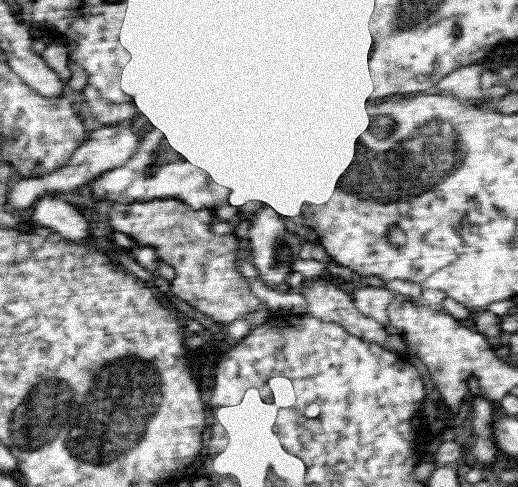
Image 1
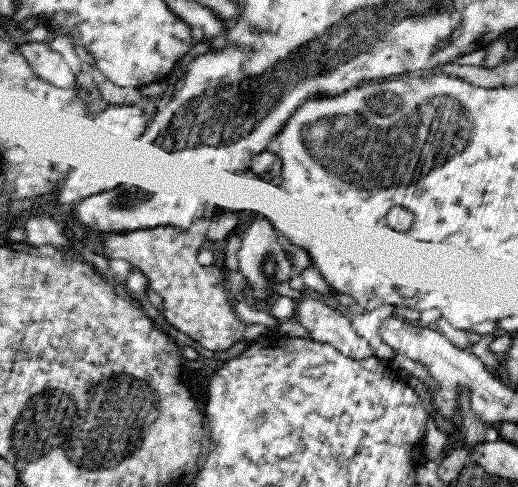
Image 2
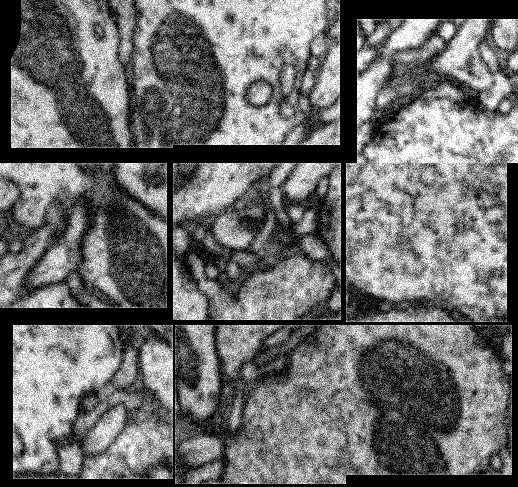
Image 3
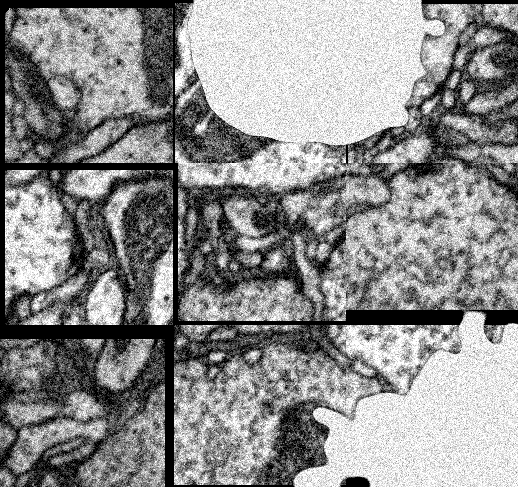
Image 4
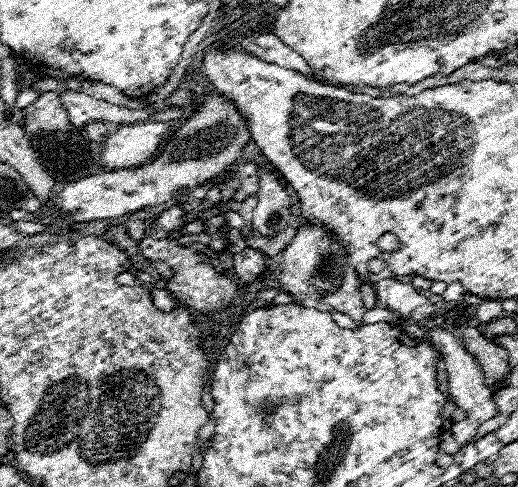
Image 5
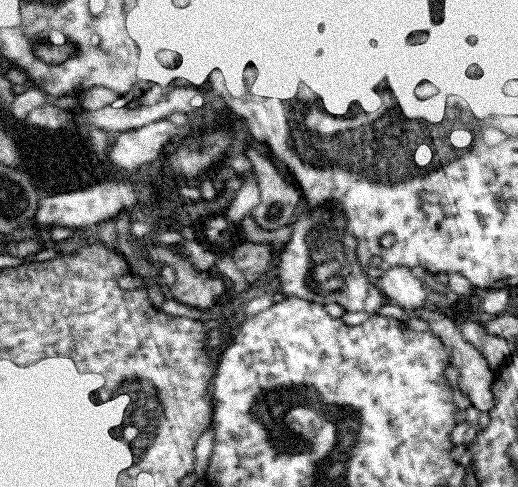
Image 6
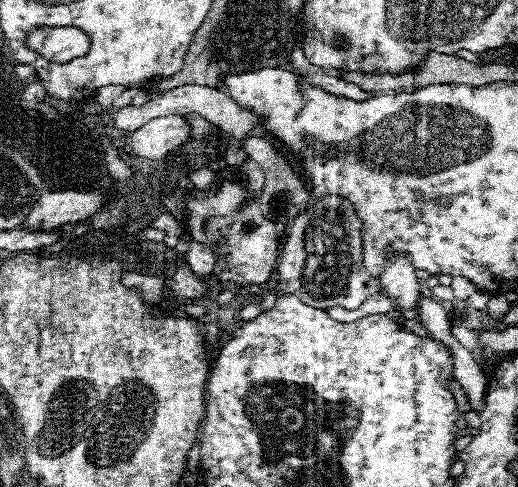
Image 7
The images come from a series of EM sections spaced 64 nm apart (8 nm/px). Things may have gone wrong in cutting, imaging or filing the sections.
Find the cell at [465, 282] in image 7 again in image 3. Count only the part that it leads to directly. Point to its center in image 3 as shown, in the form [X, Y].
[319, 46]

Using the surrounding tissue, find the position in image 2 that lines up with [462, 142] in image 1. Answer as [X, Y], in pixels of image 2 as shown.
[469, 121]

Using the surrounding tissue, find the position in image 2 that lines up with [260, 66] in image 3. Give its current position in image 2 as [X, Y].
[426, 217]

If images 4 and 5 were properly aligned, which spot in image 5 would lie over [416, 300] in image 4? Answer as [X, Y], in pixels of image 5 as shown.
[290, 413]

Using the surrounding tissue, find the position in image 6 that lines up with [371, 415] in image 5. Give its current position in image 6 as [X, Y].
[376, 411]

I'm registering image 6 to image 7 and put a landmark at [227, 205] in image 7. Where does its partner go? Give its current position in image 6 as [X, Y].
[226, 206]

